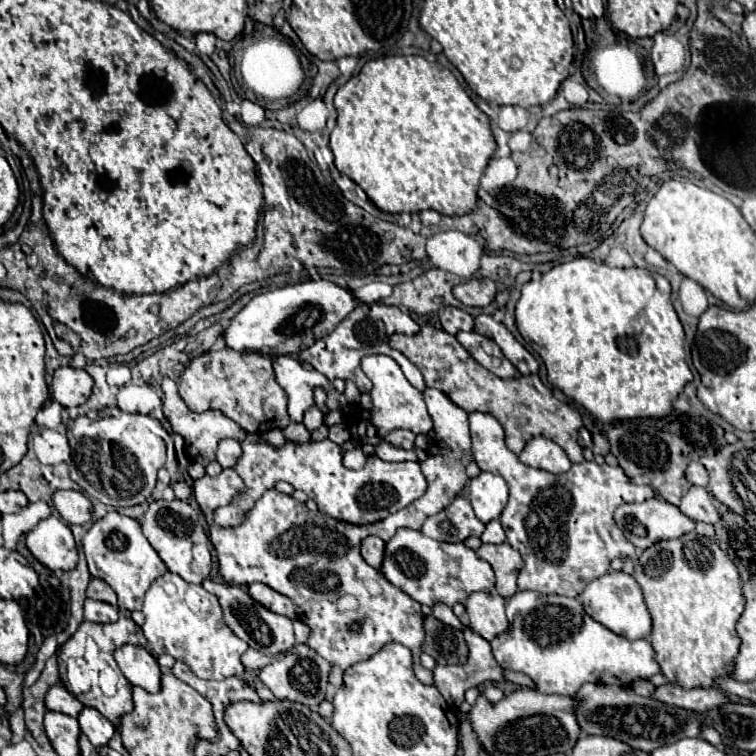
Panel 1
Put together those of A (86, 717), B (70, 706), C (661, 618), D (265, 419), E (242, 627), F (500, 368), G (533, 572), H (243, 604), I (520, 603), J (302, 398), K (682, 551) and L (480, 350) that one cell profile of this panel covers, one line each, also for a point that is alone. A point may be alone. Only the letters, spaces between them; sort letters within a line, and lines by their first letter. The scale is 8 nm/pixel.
A
B
C K
D
E H
F L
G
I
J

